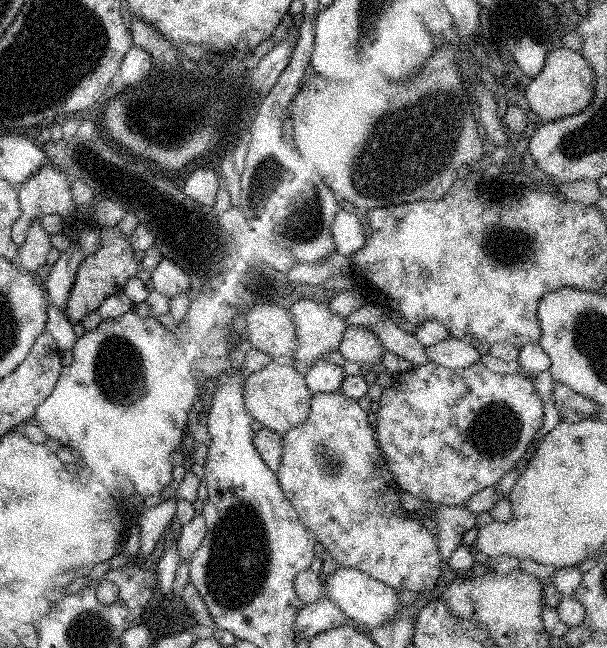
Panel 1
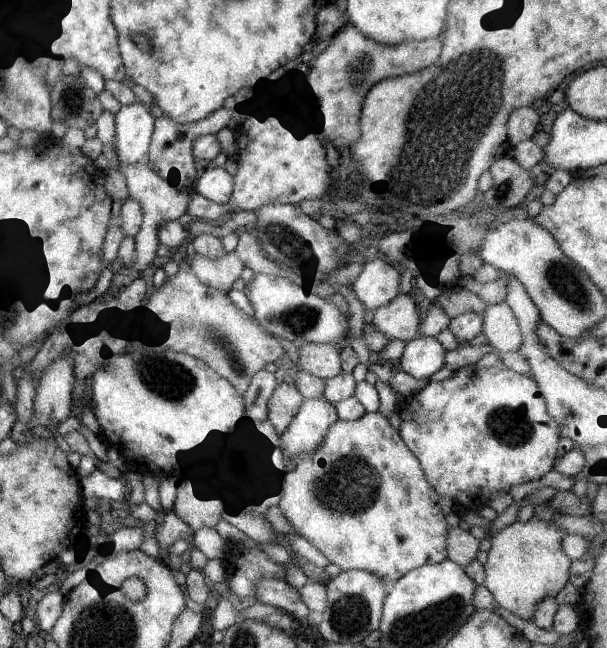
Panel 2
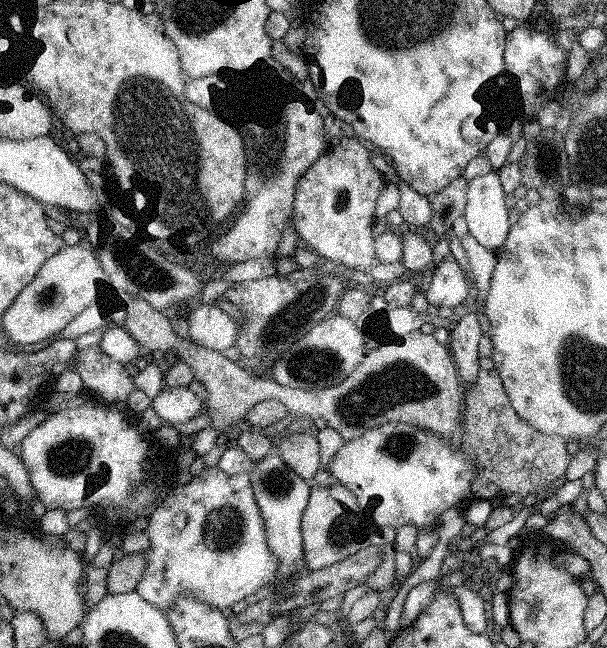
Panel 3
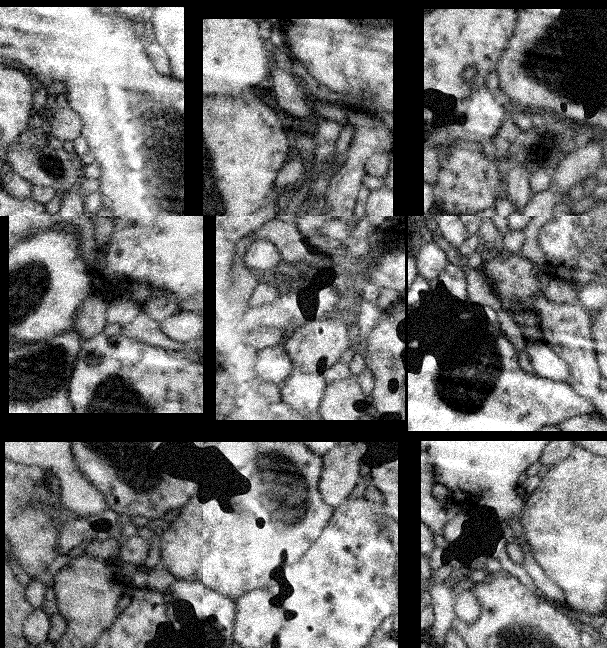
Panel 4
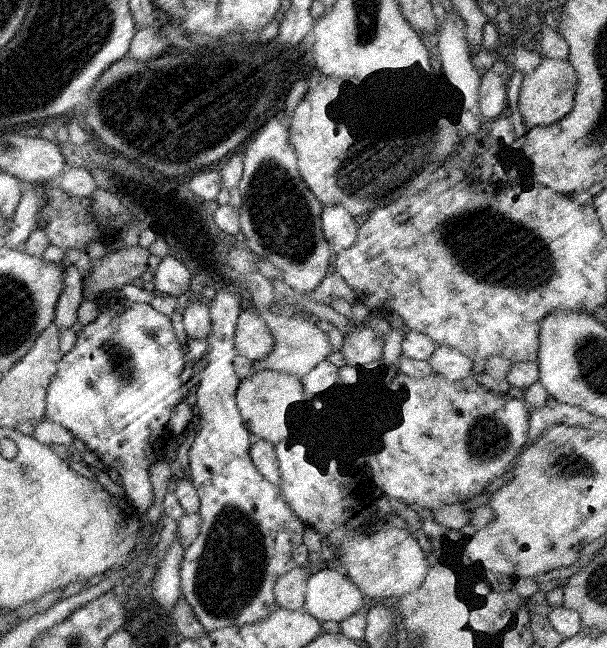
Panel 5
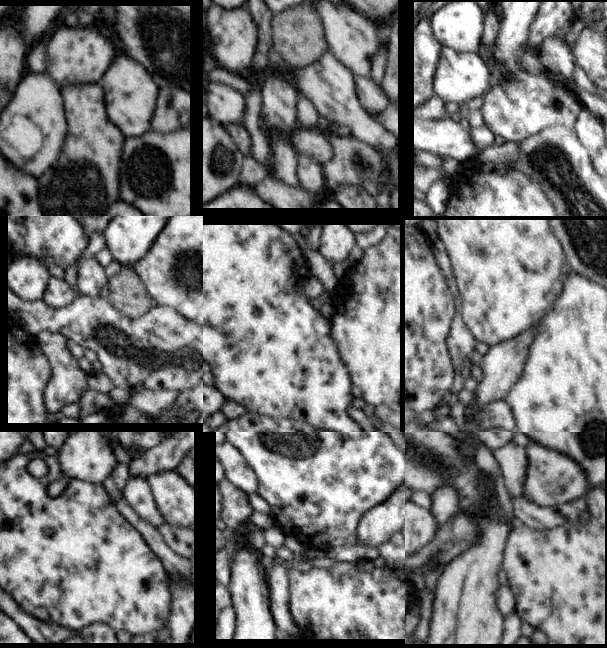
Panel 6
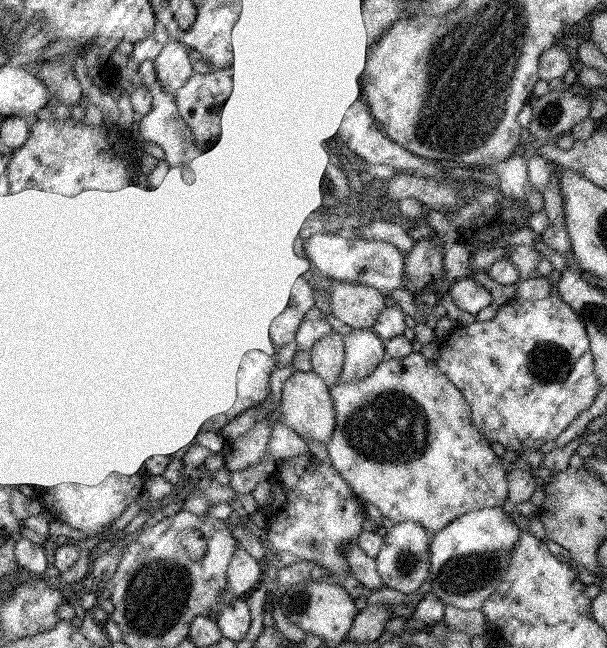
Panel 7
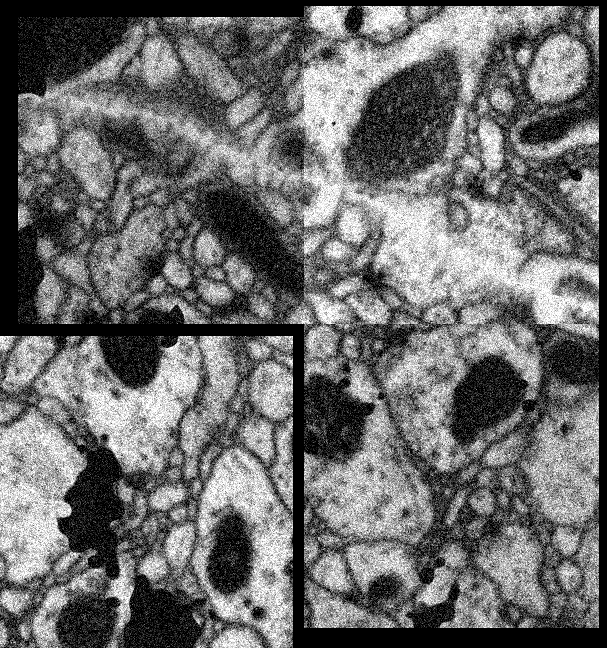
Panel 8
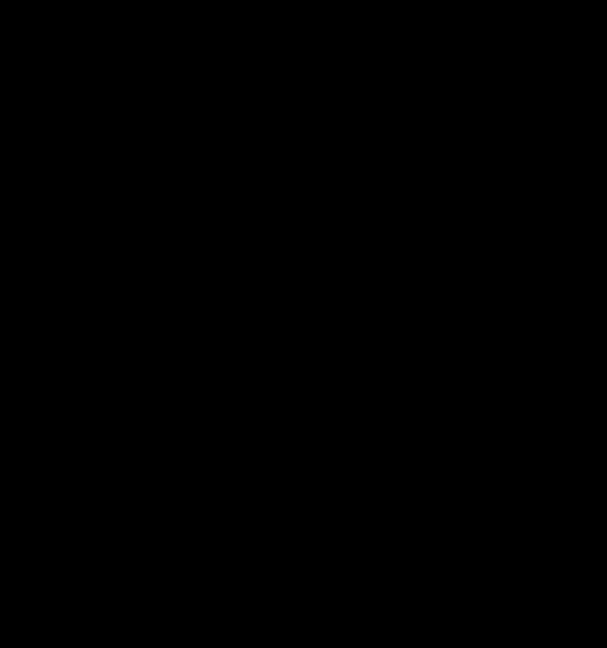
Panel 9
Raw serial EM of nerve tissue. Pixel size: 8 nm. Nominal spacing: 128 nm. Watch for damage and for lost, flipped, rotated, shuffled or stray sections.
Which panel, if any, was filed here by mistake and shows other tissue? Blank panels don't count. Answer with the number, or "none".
6

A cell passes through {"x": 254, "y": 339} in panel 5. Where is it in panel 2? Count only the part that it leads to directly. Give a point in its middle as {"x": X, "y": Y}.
{"x": 322, "y": 361}

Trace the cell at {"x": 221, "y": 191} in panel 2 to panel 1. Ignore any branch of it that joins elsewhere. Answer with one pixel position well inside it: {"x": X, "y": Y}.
{"x": 202, "y": 185}

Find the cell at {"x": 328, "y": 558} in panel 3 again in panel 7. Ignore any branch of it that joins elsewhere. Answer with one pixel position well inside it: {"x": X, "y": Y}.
{"x": 307, "y": 407}

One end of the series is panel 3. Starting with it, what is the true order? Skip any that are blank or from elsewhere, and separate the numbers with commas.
3, 2, 7, 4, 8, 1, 5

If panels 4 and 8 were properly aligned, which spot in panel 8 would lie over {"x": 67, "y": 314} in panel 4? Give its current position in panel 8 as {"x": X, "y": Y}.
{"x": 547, "y": 320}

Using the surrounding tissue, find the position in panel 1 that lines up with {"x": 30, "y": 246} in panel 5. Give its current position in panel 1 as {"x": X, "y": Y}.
{"x": 24, "y": 254}

